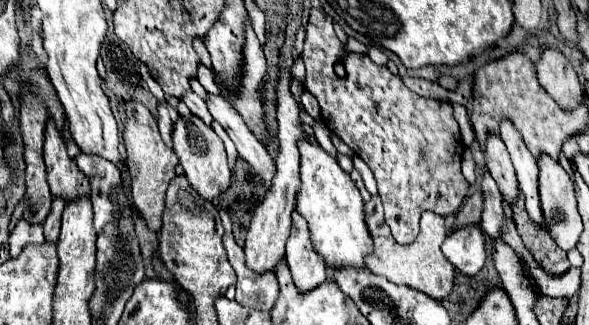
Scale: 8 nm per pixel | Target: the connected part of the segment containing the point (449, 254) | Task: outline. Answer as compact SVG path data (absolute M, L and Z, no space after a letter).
M465 227L465 231L455 231L443 245L443 255L453 263L453 267L463 275L477 275L485 263L485 239L477 227Z

